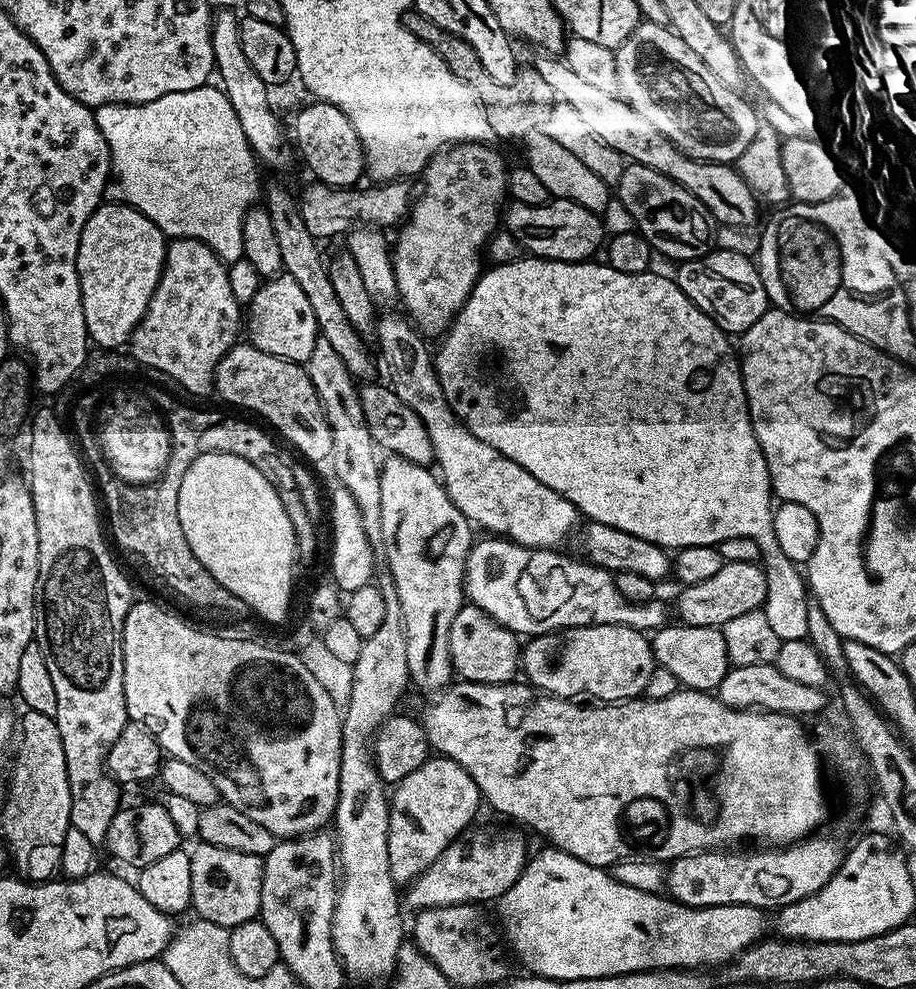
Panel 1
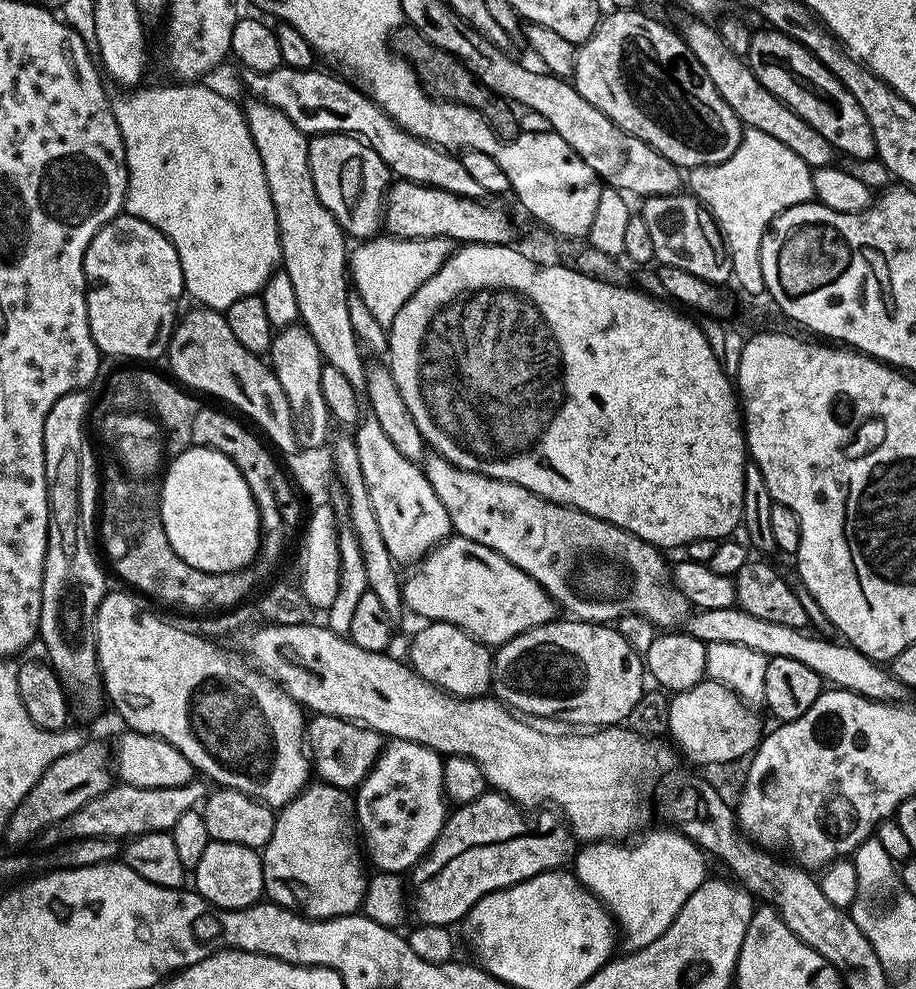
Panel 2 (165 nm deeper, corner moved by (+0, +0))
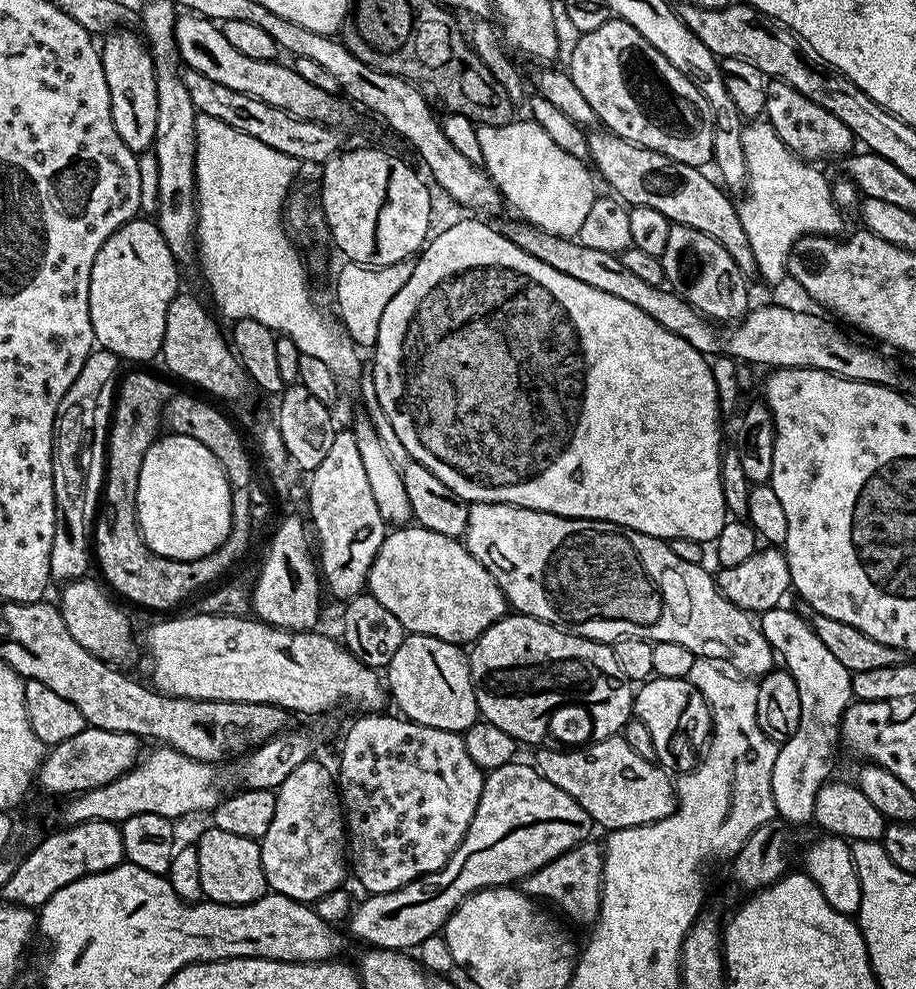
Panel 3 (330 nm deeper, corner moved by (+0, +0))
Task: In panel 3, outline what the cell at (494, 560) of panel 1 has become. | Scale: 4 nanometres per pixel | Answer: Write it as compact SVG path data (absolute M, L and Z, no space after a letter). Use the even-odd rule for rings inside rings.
M400 526L385 535L374 566L370 566L367 591L402 622L405 633L433 636L461 646L471 645L486 629L494 626L494 622L510 612L508 600L498 582L494 582L490 570L474 559L457 537L421 526Z

